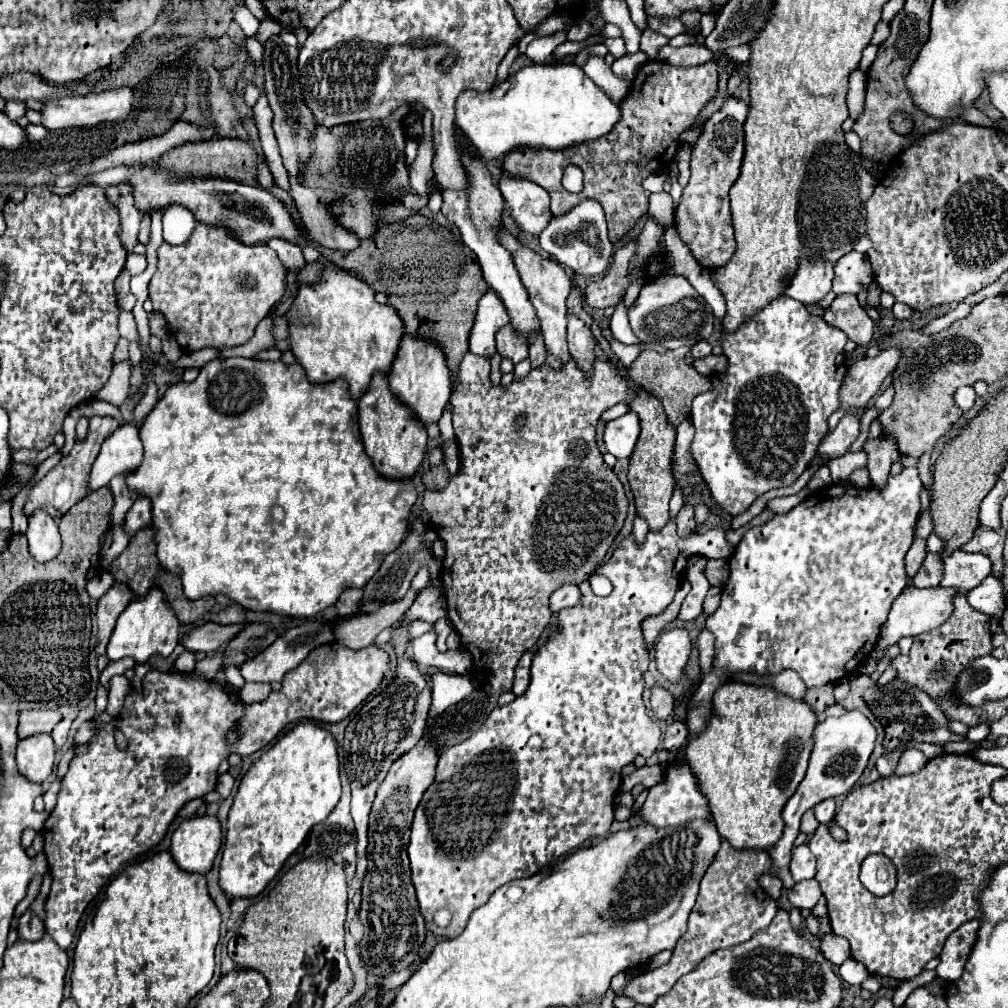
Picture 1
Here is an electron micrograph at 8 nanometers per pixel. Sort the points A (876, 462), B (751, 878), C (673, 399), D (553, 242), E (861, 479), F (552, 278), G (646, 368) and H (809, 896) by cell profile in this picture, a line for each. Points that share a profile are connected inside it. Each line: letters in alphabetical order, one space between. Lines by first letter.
A
B
C G
D
E
F
H

